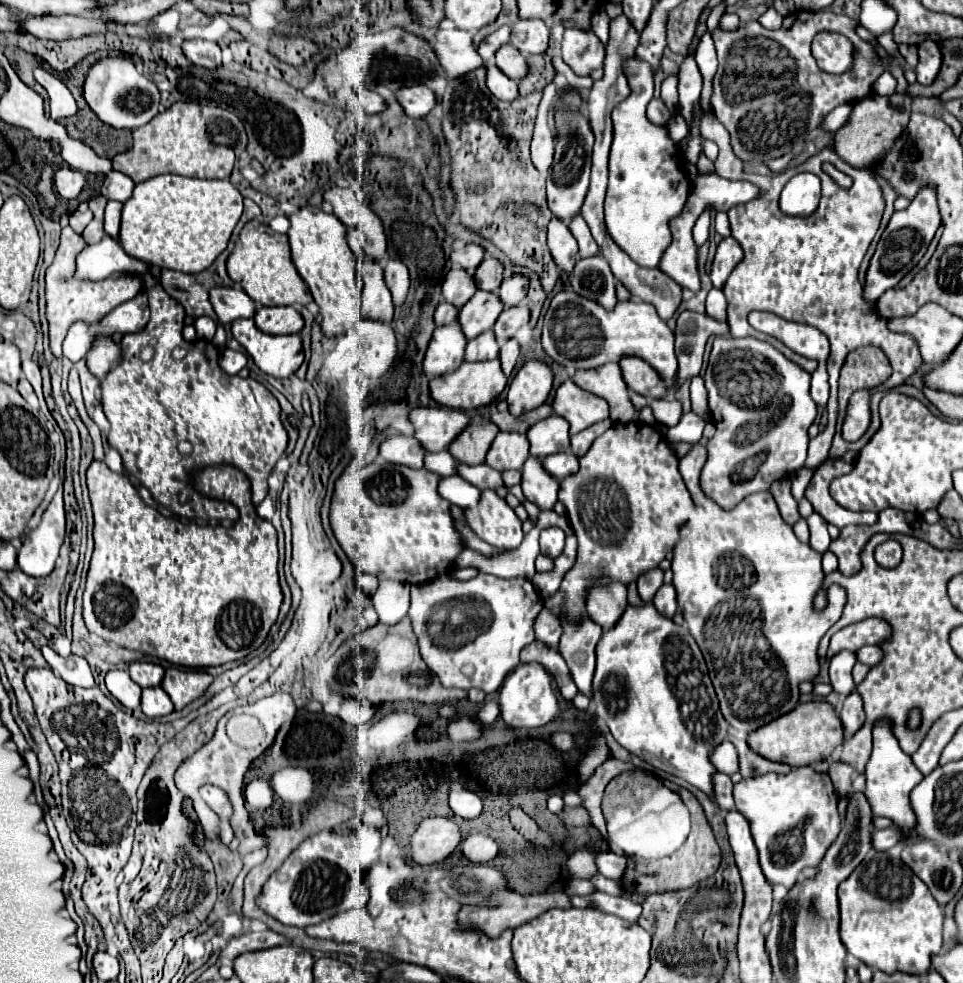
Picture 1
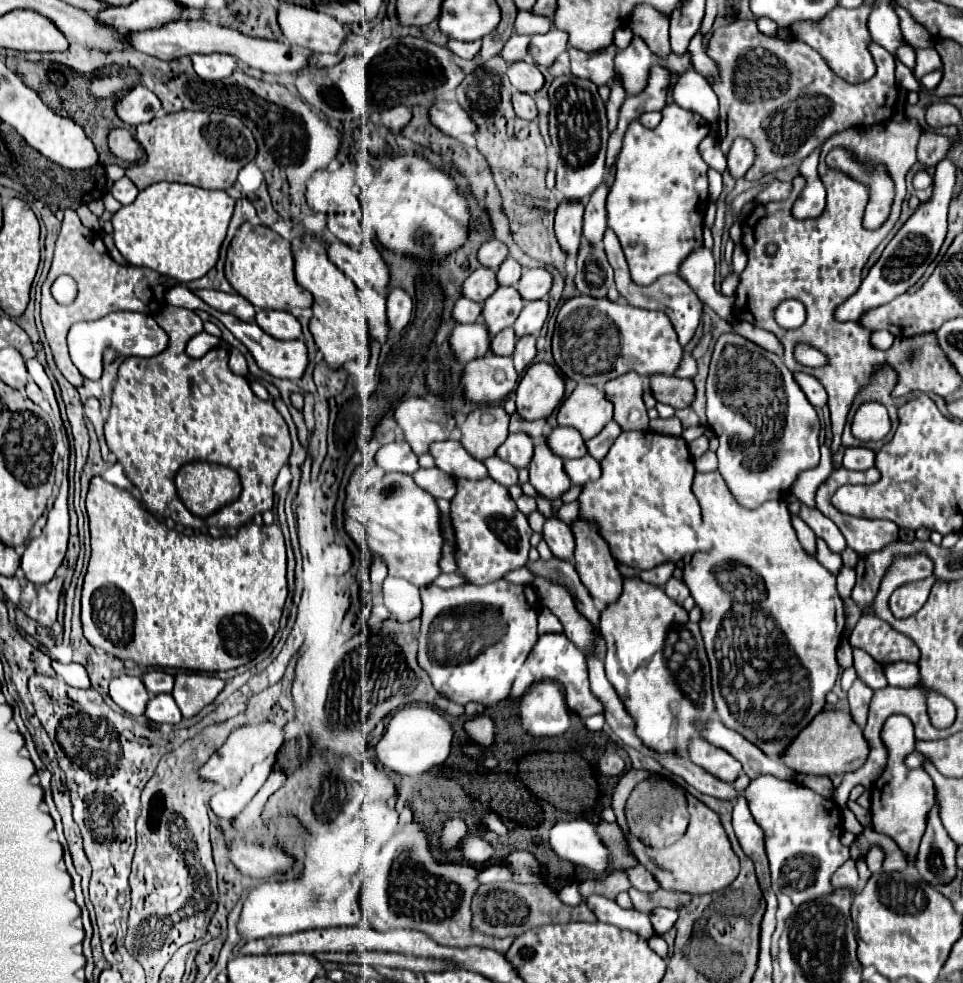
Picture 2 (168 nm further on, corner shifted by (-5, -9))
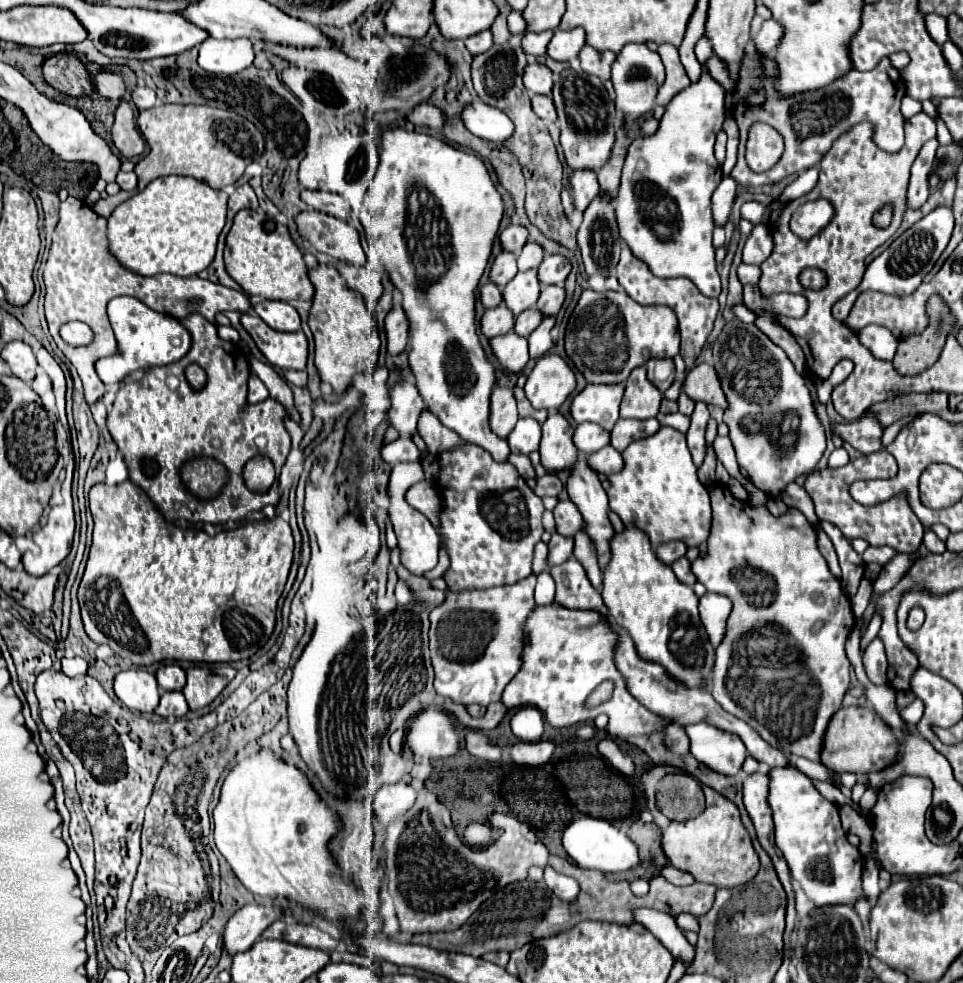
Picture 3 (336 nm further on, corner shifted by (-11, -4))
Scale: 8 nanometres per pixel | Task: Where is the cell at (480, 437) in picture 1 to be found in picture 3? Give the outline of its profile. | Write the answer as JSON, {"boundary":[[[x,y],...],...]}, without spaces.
{"boundary":[[[494,388],[492,406],[490,406],[490,426],[498,436],[508,436],[518,422],[516,398],[512,388]]]}

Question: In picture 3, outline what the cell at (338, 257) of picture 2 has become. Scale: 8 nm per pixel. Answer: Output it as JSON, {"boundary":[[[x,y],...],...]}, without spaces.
{"boundary":[[[318,210],[298,212],[294,216],[294,222],[300,236],[308,240],[318,252],[332,258],[342,258],[356,266],[364,266],[366,256],[360,244],[360,236],[348,222]]]}

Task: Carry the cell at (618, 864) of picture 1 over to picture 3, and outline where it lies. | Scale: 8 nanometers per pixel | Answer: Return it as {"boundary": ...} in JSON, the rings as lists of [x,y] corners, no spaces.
{"boundary":[[[666,866],[666,868],[662,870],[662,876],[664,876],[668,882],[676,884],[676,886],[690,886],[690,884],[696,882],[688,872],[682,872],[682,870],[674,868],[674,866]]]}

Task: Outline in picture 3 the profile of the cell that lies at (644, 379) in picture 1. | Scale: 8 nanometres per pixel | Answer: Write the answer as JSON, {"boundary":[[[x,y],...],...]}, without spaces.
{"boundary":[[[706,362],[698,364],[690,374],[686,374],[682,388],[690,394],[690,398],[702,400],[706,404],[720,406],[724,410],[728,408],[728,402],[726,402],[722,386],[720,386],[718,374],[716,374],[714,366],[706,364]]]}

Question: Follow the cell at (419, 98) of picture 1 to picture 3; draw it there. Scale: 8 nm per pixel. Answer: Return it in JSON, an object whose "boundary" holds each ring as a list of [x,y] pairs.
{"boundary":[[[476,100],[470,106],[466,106],[466,110],[462,112],[462,120],[472,134],[490,142],[506,142],[506,138],[514,134],[512,120],[506,118],[502,110],[484,104],[482,100]]]}

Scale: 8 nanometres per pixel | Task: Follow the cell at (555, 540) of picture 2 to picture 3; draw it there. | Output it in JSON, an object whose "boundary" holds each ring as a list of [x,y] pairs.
{"boundary":[[[560,500],[554,508],[556,518],[556,532],[562,536],[574,536],[582,528],[582,514],[578,512],[578,506],[570,500]]]}

